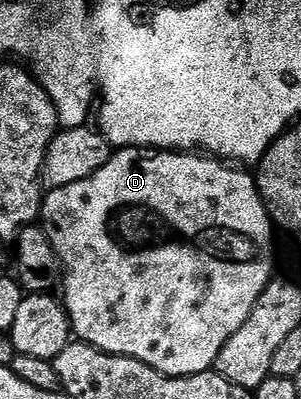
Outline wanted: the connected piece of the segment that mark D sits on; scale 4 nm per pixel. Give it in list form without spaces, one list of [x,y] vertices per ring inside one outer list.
[[[125,147],[116,150],[110,161],[101,165],[97,173],[85,177],[85,181],[65,185],[56,191],[47,191],[43,200],[41,226],[46,229],[47,239],[54,245],[65,272],[61,279],[61,299],[67,308],[67,316],[71,319],[72,332],[90,347],[107,351],[111,355],[133,357],[163,375],[196,375],[212,370],[217,361],[217,353],[221,353],[225,341],[229,341],[229,337],[233,337],[233,333],[237,333],[237,329],[245,325],[257,301],[262,297],[263,290],[276,274],[277,231],[266,205],[263,204],[256,176],[247,171],[250,170],[228,165],[218,157],[208,157],[203,153]]]

